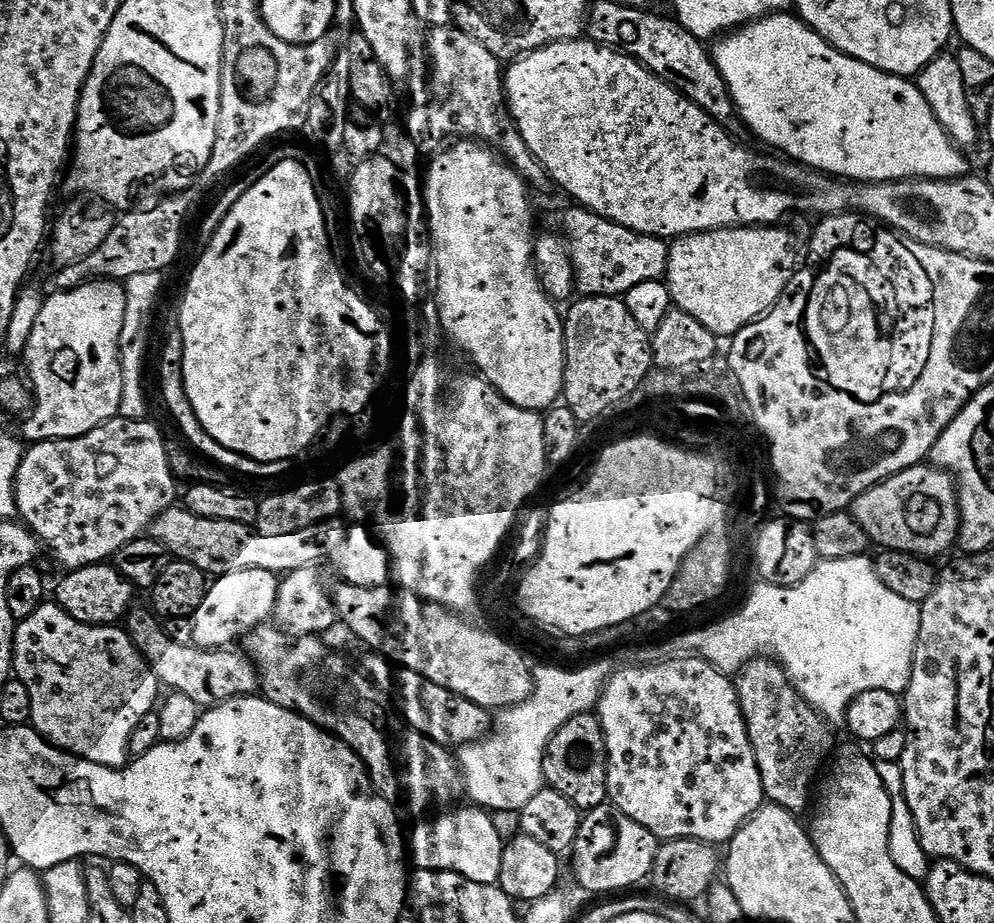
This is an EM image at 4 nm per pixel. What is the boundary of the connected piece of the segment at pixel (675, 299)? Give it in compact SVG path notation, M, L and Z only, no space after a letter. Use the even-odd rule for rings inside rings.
M737 226L734 228L715 228L712 232L693 232L691 236L681 236L671 241L668 250L668 271L666 273L666 283L670 294L672 295L672 303L675 307L681 308L686 314L690 314L694 318L698 318L698 322L702 322L702 326L706 326L706 330L710 330L717 338L731 338L736 333L741 332L743 328L767 315L772 307L778 302L780 295L786 290L787 284L790 282L790 274L794 272L794 262L798 257L798 248L792 245L792 236L784 228L776 228L780 226Z

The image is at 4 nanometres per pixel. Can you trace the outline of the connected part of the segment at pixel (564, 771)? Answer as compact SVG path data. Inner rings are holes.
M591 711L578 713L550 738L544 756L544 772L545 785L563 796L564 790L588 792L598 786L594 780L598 782L600 776L608 776L608 751L599 715Z

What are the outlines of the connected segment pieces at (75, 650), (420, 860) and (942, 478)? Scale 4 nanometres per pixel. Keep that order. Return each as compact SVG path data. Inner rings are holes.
M45 602L39 610L34 614L30 614L30 618L17 623L16 640L12 643L12 663L14 665L15 679L22 681L26 686L26 690L30 690L30 706L32 707L31 727L35 728L48 743L62 749L64 752L70 752L72 755L80 757L81 760L94 762L98 766L117 769L123 768L125 764L129 763L128 743L130 742L130 734L134 732L134 726L138 726L141 718L146 718L146 714L150 714L157 707L158 697L162 692L162 685L156 679L156 675L153 674L152 667L149 666L143 654L134 646L134 642L129 638L127 631L123 627L83 624L74 618L70 618L70 614L66 614L66 610L62 610L59 604Z
M458 806L458 814L453 814L451 810L448 810L448 818L440 816L440 826L438 826L438 822L426 818L426 826L417 823L413 827L412 840L410 836L410 860L411 863L412 860L416 863L417 869L429 868L435 872L453 872L470 878L470 882L496 884L502 870L502 854L505 843L505 837L498 834L491 815L485 809L477 806Z
M917 466L907 468L905 472L899 472L889 480L883 480L876 487L866 490L856 500L852 501L850 511L852 516L866 530L869 541L881 549L893 548L899 552L914 552L917 556L925 558L936 558L940 548L948 548L954 544L954 540L948 537L944 527L949 524L952 530L960 527L960 506L958 503L958 492L954 487L954 477L951 472L941 470L936 466Z

